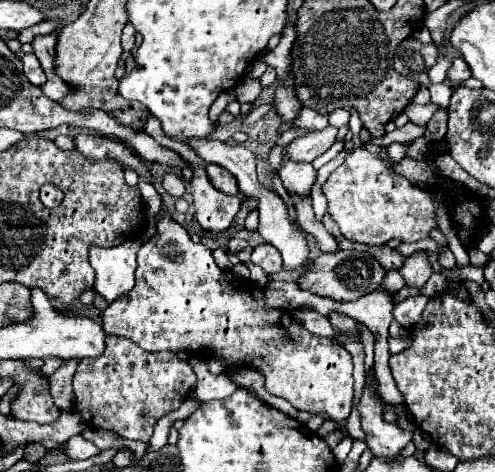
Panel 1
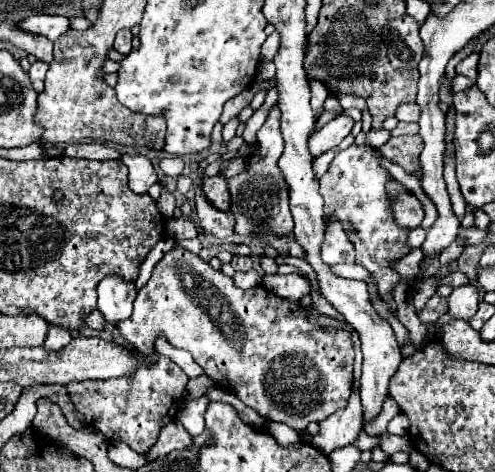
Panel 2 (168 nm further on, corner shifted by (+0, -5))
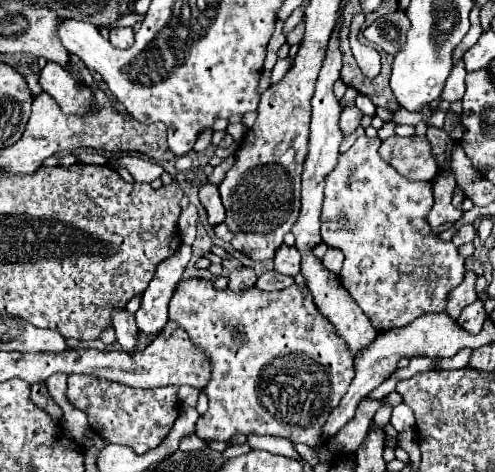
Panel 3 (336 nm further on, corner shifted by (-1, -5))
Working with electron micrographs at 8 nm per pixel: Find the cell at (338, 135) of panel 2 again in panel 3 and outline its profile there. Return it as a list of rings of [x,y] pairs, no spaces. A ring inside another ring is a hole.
[[[356,106],[354,108],[344,108],[342,114],[340,114],[340,120],[338,120],[342,136],[352,134],[360,126],[360,118],[362,118],[362,112]]]

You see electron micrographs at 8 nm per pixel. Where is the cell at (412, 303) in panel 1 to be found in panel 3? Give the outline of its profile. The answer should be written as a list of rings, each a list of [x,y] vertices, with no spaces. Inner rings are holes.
[[[466,272],[466,278],[462,280],[462,284],[456,286],[450,292],[450,298],[446,298],[446,310],[444,310],[446,314],[450,314],[450,318],[456,320],[458,314],[462,312],[462,308],[476,300],[474,282],[476,282],[476,274],[474,272]]]

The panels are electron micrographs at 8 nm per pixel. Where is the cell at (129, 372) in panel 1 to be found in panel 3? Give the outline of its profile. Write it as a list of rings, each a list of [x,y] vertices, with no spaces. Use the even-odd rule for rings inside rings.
[[[70,376],[68,400],[88,416],[90,428],[112,444],[130,446],[136,454],[144,454],[156,448],[170,432],[178,416],[178,386],[162,386],[152,390],[130,388],[110,380],[98,380],[94,376]]]

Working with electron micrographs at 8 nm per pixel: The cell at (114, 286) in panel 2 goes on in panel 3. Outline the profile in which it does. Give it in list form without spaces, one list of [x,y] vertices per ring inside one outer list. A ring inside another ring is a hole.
[[[126,308],[112,310],[112,328],[116,330],[116,340],[126,352],[136,350],[138,344],[138,326],[134,320],[134,314],[130,314]]]

